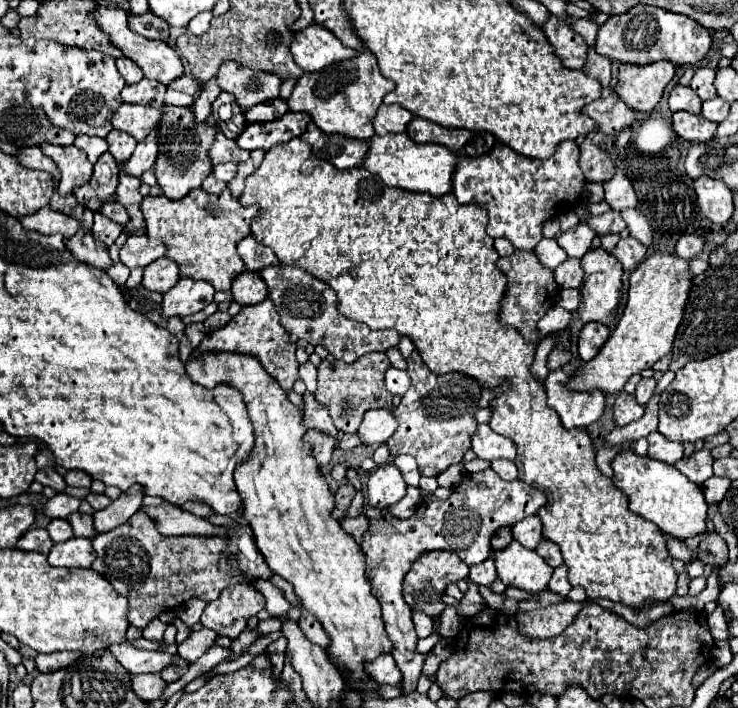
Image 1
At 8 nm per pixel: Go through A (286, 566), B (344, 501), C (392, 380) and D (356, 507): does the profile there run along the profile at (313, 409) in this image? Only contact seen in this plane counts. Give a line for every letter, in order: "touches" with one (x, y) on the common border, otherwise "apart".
A: touches (304, 422)
B: apart
C: apart
D: apart

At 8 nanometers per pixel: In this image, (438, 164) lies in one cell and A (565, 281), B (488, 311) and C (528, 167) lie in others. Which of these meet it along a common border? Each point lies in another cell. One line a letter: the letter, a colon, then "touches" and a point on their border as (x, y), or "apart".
A: apart
B: touches (403, 188)
C: touches (454, 172)

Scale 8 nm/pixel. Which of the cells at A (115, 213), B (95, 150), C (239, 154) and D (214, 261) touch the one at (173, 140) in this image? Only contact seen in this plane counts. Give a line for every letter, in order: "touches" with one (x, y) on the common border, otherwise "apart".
A: apart
B: apart
C: touches (211, 143)
D: touches (180, 198)

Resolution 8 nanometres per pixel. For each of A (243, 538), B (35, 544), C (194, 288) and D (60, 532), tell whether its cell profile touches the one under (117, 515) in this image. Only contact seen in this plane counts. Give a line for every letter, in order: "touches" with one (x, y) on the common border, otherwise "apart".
A: touches (120, 524)
B: apart
C: apart
D: apart

